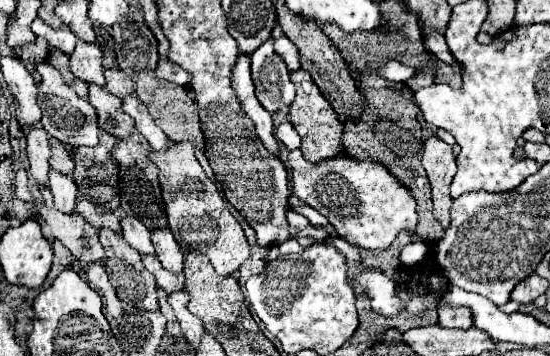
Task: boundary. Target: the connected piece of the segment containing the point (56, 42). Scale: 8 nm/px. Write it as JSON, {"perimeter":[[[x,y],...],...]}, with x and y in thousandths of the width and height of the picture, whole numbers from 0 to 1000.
{"perimeter":[[[67,51],[67,56],[56,67],[56,79],[60,79],[64,101],[82,107],[93,135],[104,135],[104,140],[115,146],[115,152],[129,152],[129,146],[136,140],[140,107],[136,107],[136,96],[133,96],[122,73],[111,73],[111,79],[104,79],[104,84],[96,84],[93,73],[78,67],[75,51]]]}

